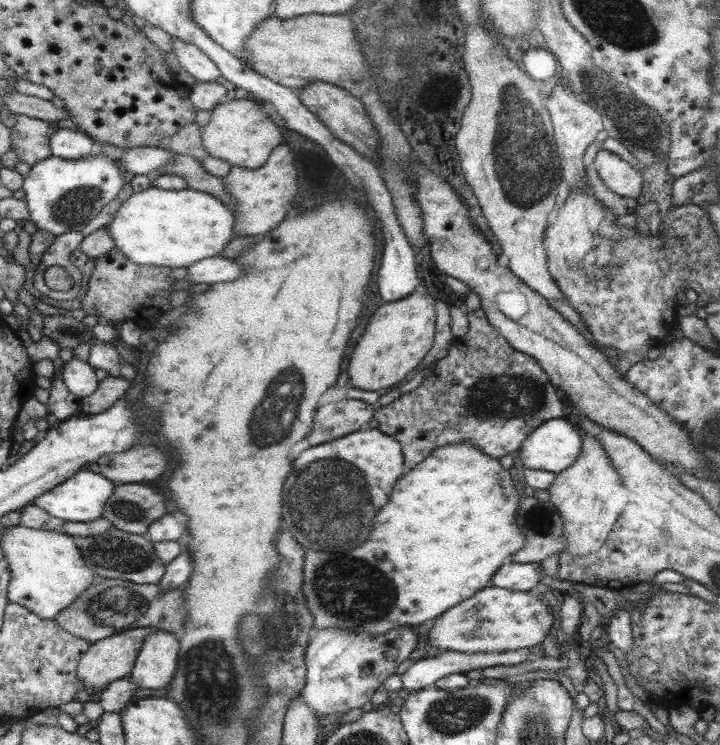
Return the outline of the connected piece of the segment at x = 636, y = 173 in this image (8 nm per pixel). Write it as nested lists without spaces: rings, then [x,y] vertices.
[[[597,151],[591,164],[603,184],[613,192],[625,198],[638,197],[641,194],[642,171],[633,168],[628,162],[610,151]]]

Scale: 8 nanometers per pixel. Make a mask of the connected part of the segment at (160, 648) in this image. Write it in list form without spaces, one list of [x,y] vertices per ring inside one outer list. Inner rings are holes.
[[[153,630],[153,634],[145,638],[127,679],[140,688],[167,688],[176,676],[179,652],[177,636],[167,631]]]

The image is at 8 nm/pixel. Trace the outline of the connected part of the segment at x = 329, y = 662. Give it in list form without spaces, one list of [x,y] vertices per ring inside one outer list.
[[[405,626],[401,627],[401,634],[391,630],[379,636],[343,628],[319,630],[313,644],[309,644],[309,650],[304,652],[307,679],[300,692],[301,699],[313,709],[319,720],[331,714],[359,709],[359,706],[369,702],[371,694],[385,678],[395,674],[397,664],[411,654],[415,644],[415,636]]]

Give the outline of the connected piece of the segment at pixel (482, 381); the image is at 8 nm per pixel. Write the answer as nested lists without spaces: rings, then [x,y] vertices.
[[[481,309],[467,311],[465,313],[468,320],[467,333],[462,337],[452,339],[452,342],[449,344],[447,355],[434,364],[435,366],[432,374],[425,375],[419,386],[405,394],[399,395],[398,398],[394,399],[391,403],[375,407],[372,421],[377,422],[376,429],[379,430],[379,432],[394,437],[400,443],[400,448],[403,450],[406,470],[411,470],[415,464],[423,462],[433,450],[443,446],[443,444],[473,444],[476,445],[481,452],[485,452],[489,456],[498,459],[499,457],[508,454],[508,452],[513,453],[514,451],[519,450],[519,448],[521,448],[521,443],[525,442],[525,439],[529,438],[529,435],[537,430],[537,427],[541,426],[546,420],[560,418],[561,412],[563,412],[563,402],[557,398],[557,394],[555,394],[555,390],[553,390],[553,385],[548,379],[548,375],[536,364],[534,358],[511,348],[511,346],[507,344],[505,338],[496,331],[496,328],[491,326],[491,323],[487,319],[487,314]]]

